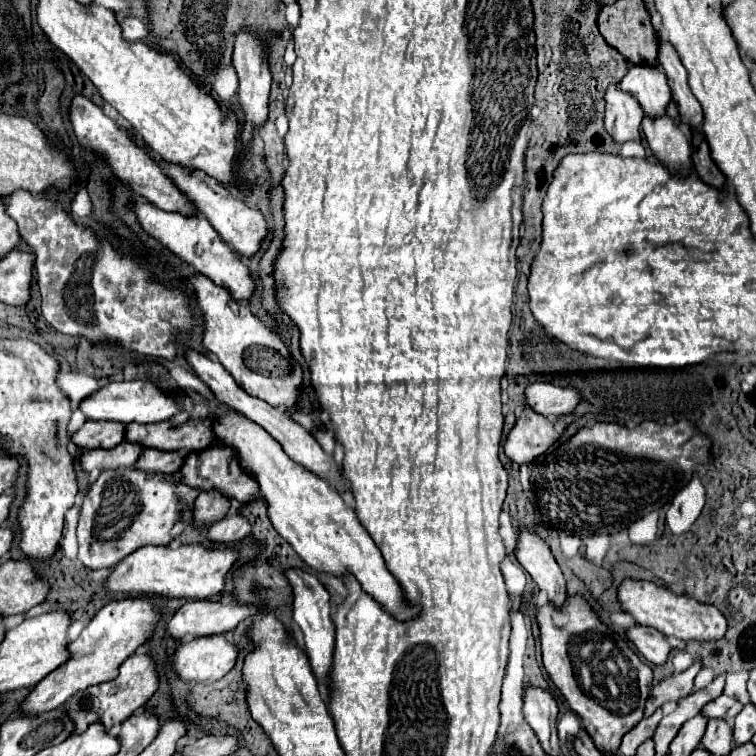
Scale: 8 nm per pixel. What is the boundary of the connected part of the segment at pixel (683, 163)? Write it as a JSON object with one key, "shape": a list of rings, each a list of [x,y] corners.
{"shape":[[[644,116],[642,130],[654,156],[664,162],[672,172],[686,174],[690,170],[690,140],[670,116],[650,118]]]}

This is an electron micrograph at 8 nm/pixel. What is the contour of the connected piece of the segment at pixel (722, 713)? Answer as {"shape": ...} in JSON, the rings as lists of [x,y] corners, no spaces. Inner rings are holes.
{"shape":[[[722,694],[702,708],[702,716],[706,716],[708,720],[712,720],[712,718],[732,720],[740,710],[742,710],[742,704],[736,698]]]}

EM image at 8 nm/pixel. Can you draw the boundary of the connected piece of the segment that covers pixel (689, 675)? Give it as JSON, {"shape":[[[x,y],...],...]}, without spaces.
{"shape":[[[698,660],[682,674],[678,676],[670,676],[666,680],[662,680],[658,686],[654,686],[650,690],[650,696],[646,700],[646,710],[644,710],[644,718],[646,716],[652,716],[660,706],[664,706],[666,702],[672,702],[672,700],[680,700],[684,696],[688,696],[692,692],[692,686],[694,686],[694,678],[696,674],[700,672],[700,664]]]}

